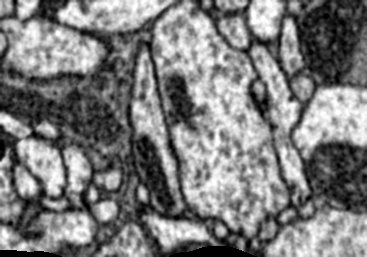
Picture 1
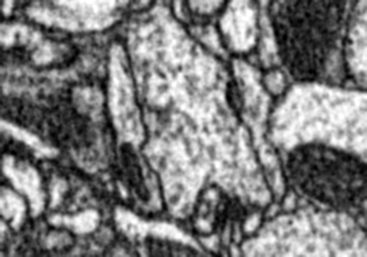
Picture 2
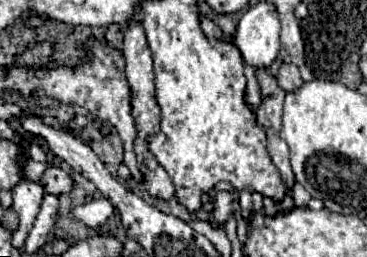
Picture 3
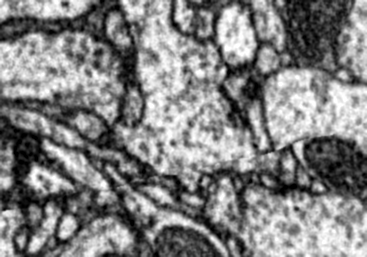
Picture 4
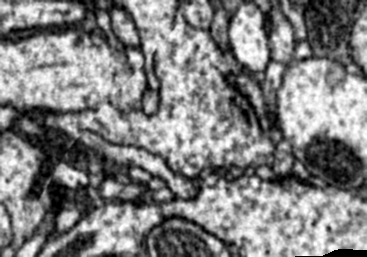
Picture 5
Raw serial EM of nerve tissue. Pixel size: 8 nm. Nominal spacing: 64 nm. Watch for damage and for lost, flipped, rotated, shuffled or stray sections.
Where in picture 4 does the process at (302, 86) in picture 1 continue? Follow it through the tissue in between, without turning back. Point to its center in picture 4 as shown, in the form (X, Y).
(267, 61)

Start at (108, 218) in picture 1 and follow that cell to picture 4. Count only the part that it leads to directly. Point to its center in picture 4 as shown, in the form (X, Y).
(107, 197)

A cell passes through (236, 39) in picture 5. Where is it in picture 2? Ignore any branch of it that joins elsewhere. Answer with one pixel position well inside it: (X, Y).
(238, 22)

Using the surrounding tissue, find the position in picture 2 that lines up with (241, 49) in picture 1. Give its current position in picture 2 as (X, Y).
(217, 55)

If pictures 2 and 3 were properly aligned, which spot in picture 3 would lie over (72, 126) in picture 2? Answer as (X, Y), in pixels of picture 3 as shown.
(88, 120)

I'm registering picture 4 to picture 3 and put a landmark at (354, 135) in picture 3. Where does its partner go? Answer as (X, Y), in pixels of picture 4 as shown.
(336, 123)

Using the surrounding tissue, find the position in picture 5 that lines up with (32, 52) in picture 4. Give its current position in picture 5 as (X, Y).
(38, 59)

